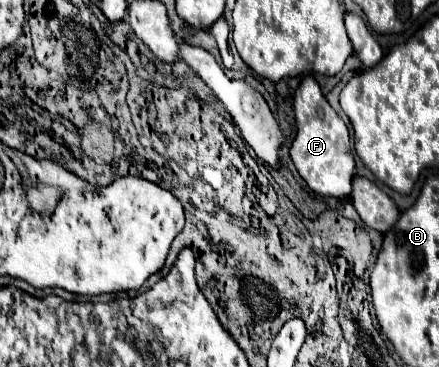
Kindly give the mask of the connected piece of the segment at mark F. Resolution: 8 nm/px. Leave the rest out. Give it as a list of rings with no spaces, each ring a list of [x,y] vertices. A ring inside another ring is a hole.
[[[306,75],[294,95],[294,119],[296,119],[296,137],[290,145],[290,159],[296,165],[300,177],[306,185],[330,197],[350,195],[350,181],[354,177],[354,155],[350,145],[350,131],[346,123],[336,115],[328,105],[326,97],[320,91],[320,85],[312,75]],[[322,109],[322,115],[318,113]]]

